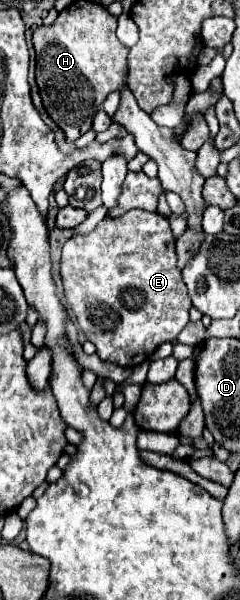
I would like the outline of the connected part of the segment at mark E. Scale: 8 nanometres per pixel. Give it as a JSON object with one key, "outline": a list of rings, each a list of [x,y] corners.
{"outline":[[[132,209],[122,217],[102,219],[92,233],[72,235],[62,247],[60,275],[66,301],[76,315],[78,327],[88,337],[88,341],[96,345],[96,355],[102,361],[120,367],[136,367],[142,361],[148,361],[162,343],[172,343],[188,323],[192,301],[186,293],[182,273],[176,267],[174,235],[170,231],[170,223],[160,213]]]}

